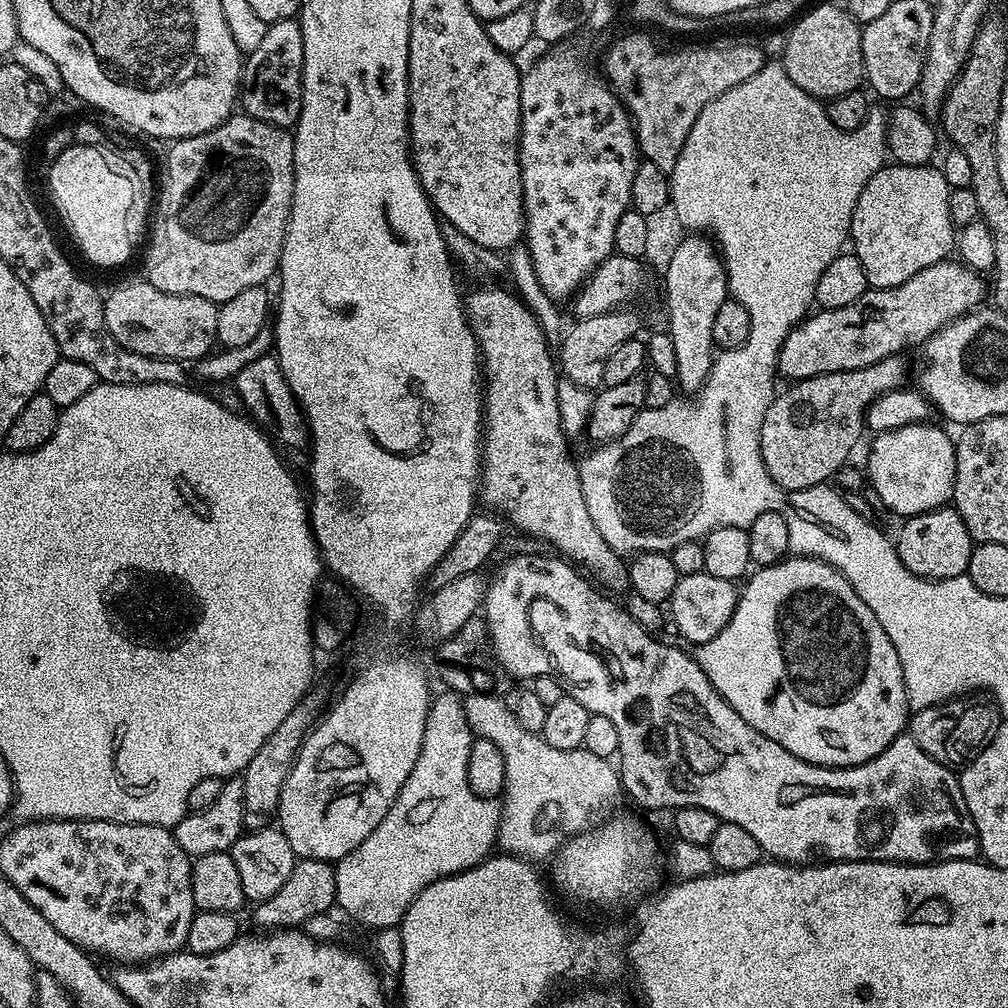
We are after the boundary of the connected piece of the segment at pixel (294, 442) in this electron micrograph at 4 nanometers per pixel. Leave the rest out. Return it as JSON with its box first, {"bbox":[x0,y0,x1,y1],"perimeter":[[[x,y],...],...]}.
{"bbox":[234,355,309,448],"perimeter":[[[275,355],[263,356],[255,362],[250,362],[250,366],[243,367],[242,371],[236,375],[234,390],[240,395],[243,411],[261,429],[266,430],[273,441],[281,440],[292,448],[300,448],[303,444],[305,447],[309,443],[308,424],[304,420],[300,405],[296,403],[294,394],[282,374],[282,366],[276,361]]]}

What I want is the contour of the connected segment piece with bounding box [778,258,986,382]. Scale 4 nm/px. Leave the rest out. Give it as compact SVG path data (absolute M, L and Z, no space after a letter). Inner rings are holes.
M945 258L934 266L926 266L926 270L918 270L902 286L869 288L862 298L847 306L813 311L782 342L778 353L779 375L795 382L818 374L874 366L882 358L903 353L903 348L922 346L951 320L975 312L986 300L985 279L967 264L953 260Z

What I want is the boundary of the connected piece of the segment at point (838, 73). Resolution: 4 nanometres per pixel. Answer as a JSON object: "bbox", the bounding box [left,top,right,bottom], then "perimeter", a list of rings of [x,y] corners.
{"bbox":[782,4,865,102],"perimeter":[[[836,4],[809,7],[791,28],[792,33],[784,44],[782,63],[786,74],[790,74],[790,78],[806,90],[806,94],[827,102],[836,96],[855,92],[865,83],[860,37],[862,28],[847,7],[840,5],[839,8]]]}

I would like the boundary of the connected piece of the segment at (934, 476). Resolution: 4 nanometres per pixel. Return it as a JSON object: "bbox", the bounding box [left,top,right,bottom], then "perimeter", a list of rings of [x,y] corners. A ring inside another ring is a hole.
{"bbox":[866,422,956,518],"perimeter":[[[925,422],[879,433],[873,440],[866,480],[878,492],[885,509],[907,518],[945,507],[951,501],[956,473],[956,446],[951,435]]]}

